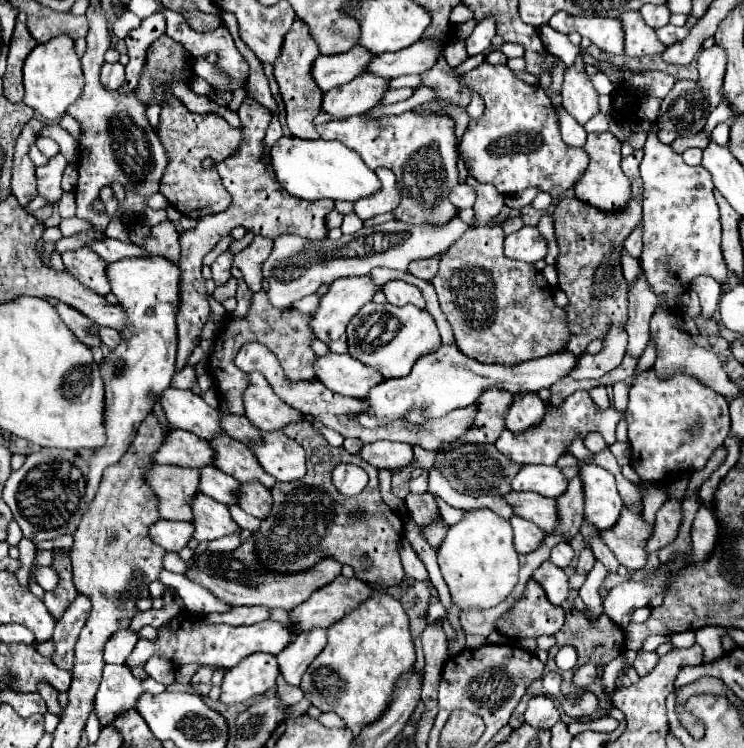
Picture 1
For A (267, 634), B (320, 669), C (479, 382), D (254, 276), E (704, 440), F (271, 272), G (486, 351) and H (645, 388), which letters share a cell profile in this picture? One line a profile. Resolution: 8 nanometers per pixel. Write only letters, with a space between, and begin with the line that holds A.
A
B
C
D
E H
F
G

